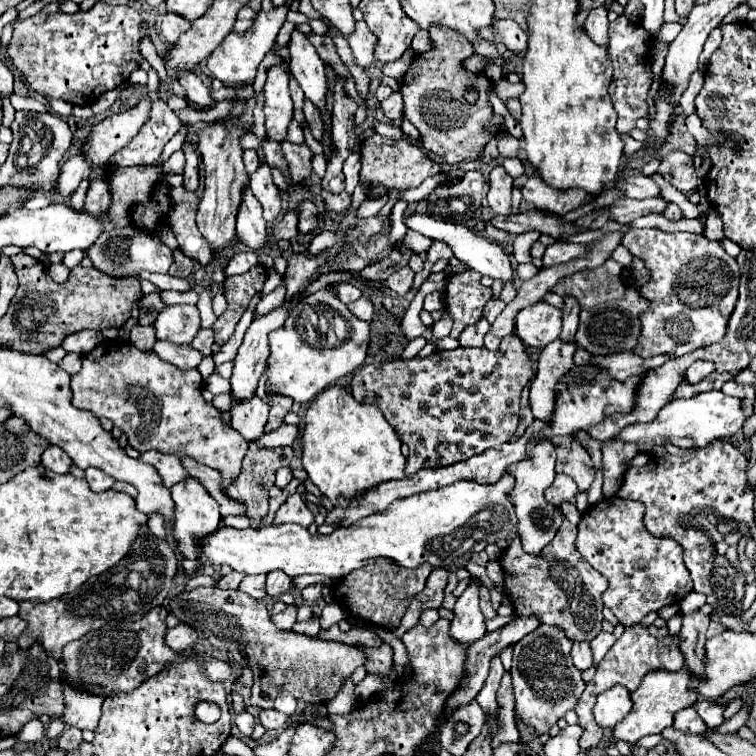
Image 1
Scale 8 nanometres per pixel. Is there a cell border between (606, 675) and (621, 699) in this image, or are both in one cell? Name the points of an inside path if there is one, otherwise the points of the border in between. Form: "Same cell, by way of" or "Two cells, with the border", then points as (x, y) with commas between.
Two cells, with the border (606, 731), (595, 722), (593, 716), (592, 709), (598, 693), (618, 685), (627, 688), (631, 693)

